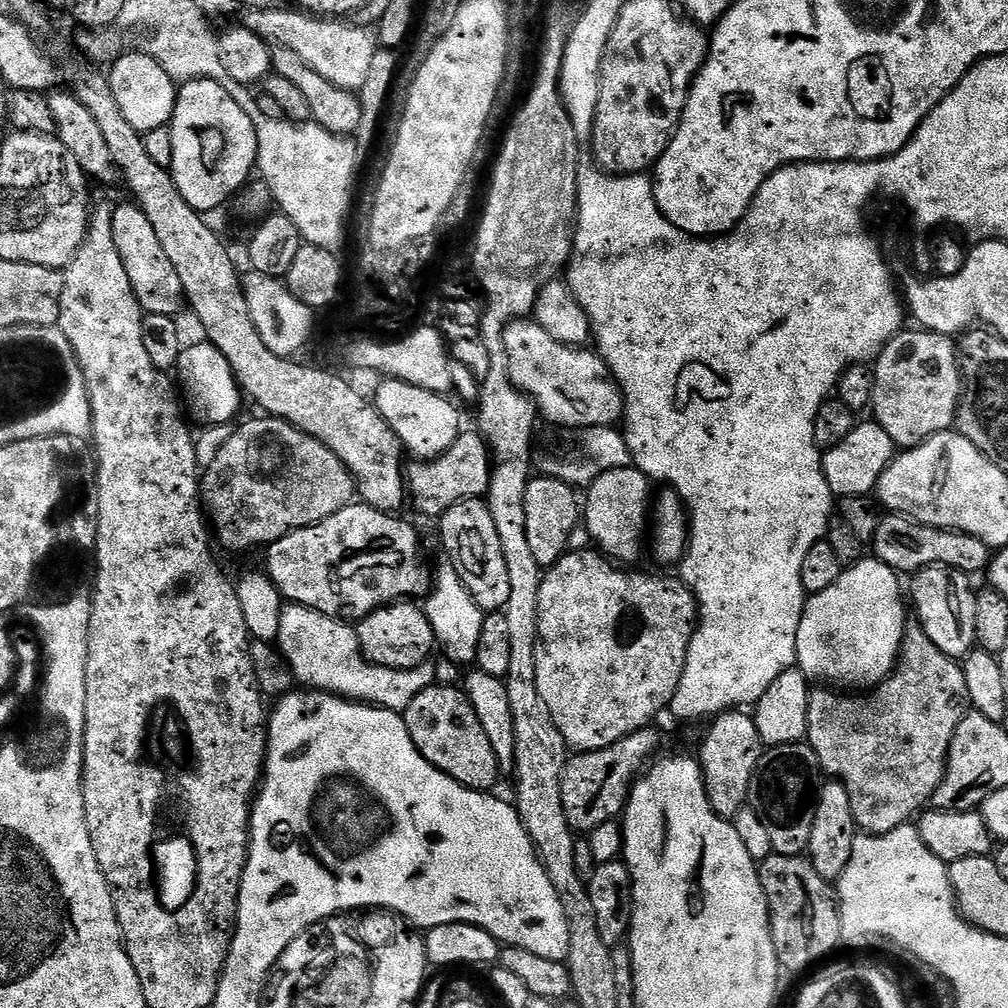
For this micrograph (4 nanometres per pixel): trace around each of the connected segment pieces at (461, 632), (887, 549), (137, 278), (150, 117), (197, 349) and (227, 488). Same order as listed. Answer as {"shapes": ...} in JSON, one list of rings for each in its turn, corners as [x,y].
{"shapes":[[[[444,562],[441,566],[440,572],[438,568],[438,575],[434,580],[434,587],[426,597],[426,603],[423,605],[423,611],[428,616],[430,626],[433,628],[433,638],[438,645],[439,651],[444,651],[449,661],[455,662],[457,665],[477,663],[476,655],[480,649],[480,639],[482,638],[482,626],[484,625],[484,618],[486,613],[478,606],[478,602],[474,602],[474,598],[470,594],[467,586],[460,581],[456,567],[451,562]]],[[[899,514],[881,515],[870,548],[876,551],[873,552],[875,559],[890,566],[897,574],[915,574],[933,566],[956,568],[969,574],[983,573],[994,555],[993,549],[982,542],[982,538],[974,538],[974,534],[952,532],[949,528],[932,528],[929,524],[920,524],[909,516]]],[[[117,203],[113,207],[112,233],[141,309],[148,314],[166,314],[170,317],[175,317],[176,312],[185,311],[184,287],[178,279],[178,270],[174,270],[173,263],[166,256],[166,250],[162,248],[162,242],[158,242],[158,234],[154,234],[154,226],[150,226],[150,218],[146,218],[139,204]]],[[[143,50],[137,52],[125,51],[111,61],[106,75],[110,82],[110,90],[114,90],[114,99],[118,101],[118,107],[122,110],[126,122],[134,126],[134,130],[146,133],[150,130],[158,130],[158,126],[169,126],[172,115],[176,109],[176,93],[178,85],[176,81],[162,70],[153,56],[149,56]]],[[[207,342],[192,344],[189,348],[188,345],[181,347],[174,372],[175,375],[180,375],[178,388],[193,421],[201,420],[201,425],[204,426],[228,426],[233,423],[231,420],[240,412],[242,389],[222,350]]],[[[260,419],[237,427],[202,472],[211,527],[214,532],[216,527],[221,546],[232,552],[267,546],[294,530],[320,524],[358,496],[348,467],[320,440],[285,420]]]]}

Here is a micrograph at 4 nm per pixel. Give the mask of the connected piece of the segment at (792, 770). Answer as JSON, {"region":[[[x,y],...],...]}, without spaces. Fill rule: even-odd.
{"region":[[[806,742],[768,748],[761,756],[750,800],[762,822],[766,822],[775,855],[799,856],[807,853],[810,830],[814,830],[818,795],[818,784],[812,781],[811,772],[820,771],[818,754]]]}

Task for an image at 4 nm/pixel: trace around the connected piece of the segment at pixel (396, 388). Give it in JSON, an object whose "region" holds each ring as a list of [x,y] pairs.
{"region":[[[384,378],[379,382],[374,395],[375,406],[409,453],[414,452],[418,455],[415,457],[427,462],[450,450],[461,434],[462,425],[460,412],[448,401],[447,395],[419,388],[405,380]]]}

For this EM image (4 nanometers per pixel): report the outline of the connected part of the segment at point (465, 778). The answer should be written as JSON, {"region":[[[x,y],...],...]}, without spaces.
{"region":[[[433,686],[422,690],[422,694],[418,694],[414,702],[410,702],[410,706],[402,715],[410,730],[410,738],[414,746],[435,768],[442,770],[462,786],[473,788],[475,792],[488,792],[495,789],[492,787],[495,786],[496,779],[502,771],[500,758],[494,754],[494,746],[486,736],[486,730],[482,728],[482,722],[478,720],[478,714],[463,690],[456,686]]]}

